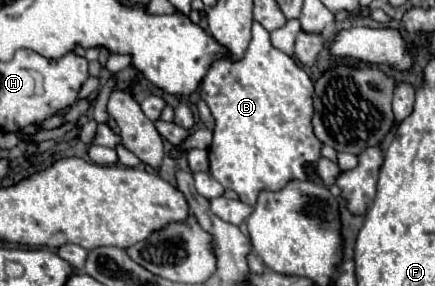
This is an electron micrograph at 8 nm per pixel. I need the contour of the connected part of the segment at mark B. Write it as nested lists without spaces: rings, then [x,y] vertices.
[[[253,23],[253,39],[245,51],[245,55],[237,61],[215,61],[209,69],[209,73],[205,75],[203,83],[201,83],[201,99],[209,105],[213,117],[215,117],[215,129],[213,129],[213,143],[209,147],[209,161],[211,161],[211,175],[225,187],[225,189],[233,189],[239,199],[247,205],[255,205],[257,203],[257,195],[259,191],[279,191],[283,189],[291,179],[299,179],[299,181],[305,181],[309,179],[309,173],[307,173],[307,165],[315,167],[315,173],[317,173],[317,163],[321,159],[321,147],[323,143],[319,139],[315,139],[315,133],[313,133],[313,127],[311,127],[311,119],[313,119],[313,103],[311,103],[311,91],[313,91],[313,81],[311,77],[307,75],[307,71],[295,63],[295,59],[279,49],[275,49],[269,41],[269,33],[259,25],[259,23]]]

